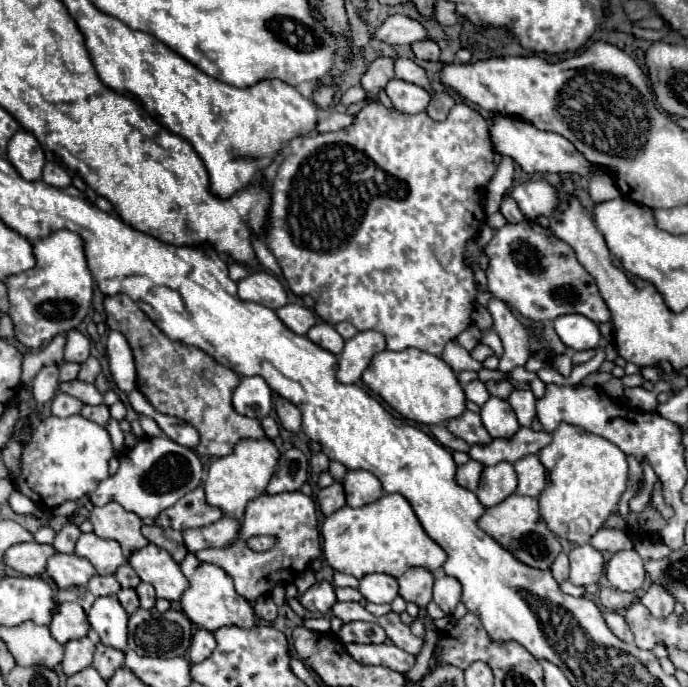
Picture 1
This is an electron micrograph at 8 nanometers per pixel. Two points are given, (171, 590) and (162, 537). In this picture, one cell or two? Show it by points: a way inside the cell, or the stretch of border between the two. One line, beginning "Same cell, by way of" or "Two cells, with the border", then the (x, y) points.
Two cells, with the border (149, 543), (155, 544), (158, 548), (162, 548), (162, 550), (166, 550), (179, 563)

